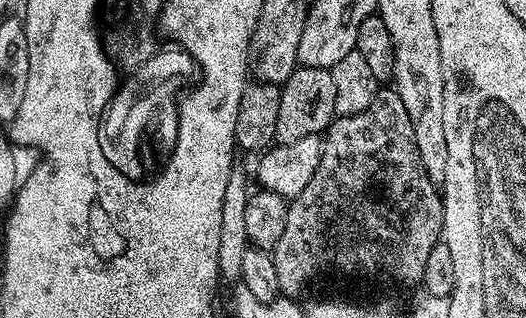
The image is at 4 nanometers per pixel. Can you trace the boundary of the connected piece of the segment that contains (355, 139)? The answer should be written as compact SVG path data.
M396 89L378 90L376 97L363 109L363 113L354 115L343 115L334 118L329 125L329 130L324 132L322 156L319 157L318 169L315 175L308 181L307 187L298 196L291 199L289 212L287 213L287 225L283 225L283 237L273 246L271 252L275 273L279 273L279 289L282 296L297 297L299 293L308 285L312 279L317 279L320 275L325 275L328 271L342 271L345 275L353 275L356 271L366 271L373 275L376 271L382 271L385 275L390 275L397 283L420 284L423 277L423 268L427 265L427 253L435 249L435 245L442 238L441 218L445 212L443 197L439 192L438 184L428 179L424 171L423 161L420 160L419 150L416 148L415 131L411 127L411 120L407 117L406 107L403 105L403 97L399 97Z

